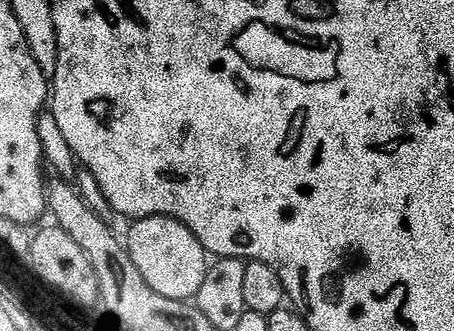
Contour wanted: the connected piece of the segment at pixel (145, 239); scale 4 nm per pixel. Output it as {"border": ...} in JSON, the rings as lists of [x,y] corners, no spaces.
{"border":[[[153,216],[132,221],[126,231],[125,249],[131,253],[133,264],[137,272],[141,272],[145,284],[169,300],[187,302],[194,299],[201,288],[201,280],[205,280],[209,265],[207,250],[176,218]]]}

